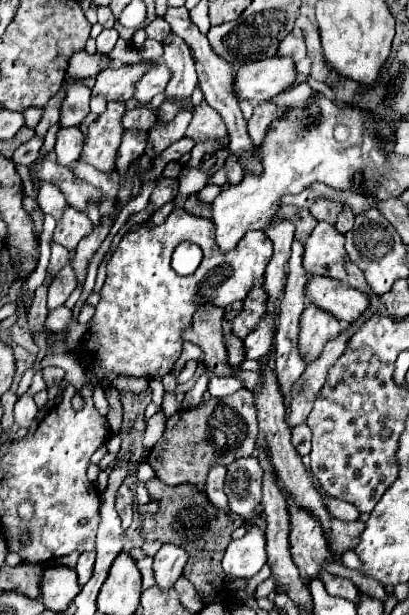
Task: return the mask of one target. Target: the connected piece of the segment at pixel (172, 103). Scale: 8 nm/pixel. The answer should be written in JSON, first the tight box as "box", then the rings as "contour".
{"box":[156,32,198,124],"contour":[[[172,32],[164,40],[162,60],[172,70],[172,80],[170,80],[170,86],[166,86],[164,94],[168,96],[168,100],[160,106],[160,114],[158,114],[156,124],[170,122],[182,110],[182,106],[178,102],[190,98],[192,90],[198,86],[196,68],[194,68],[190,48],[186,46],[186,42],[182,42],[182,38],[178,38]]]}

